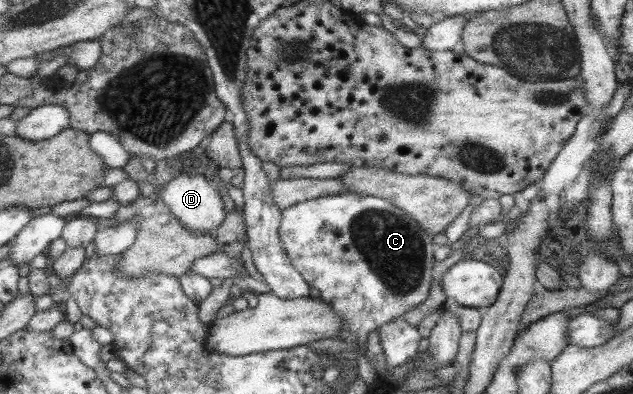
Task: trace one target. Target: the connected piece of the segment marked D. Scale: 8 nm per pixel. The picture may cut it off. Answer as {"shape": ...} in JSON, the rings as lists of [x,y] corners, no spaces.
{"shape":[[[202,173],[178,174],[162,187],[160,198],[170,213],[190,230],[207,233],[211,229],[218,228],[226,219],[224,217],[224,203],[220,199],[220,195],[210,187],[208,179],[204,179]]]}

